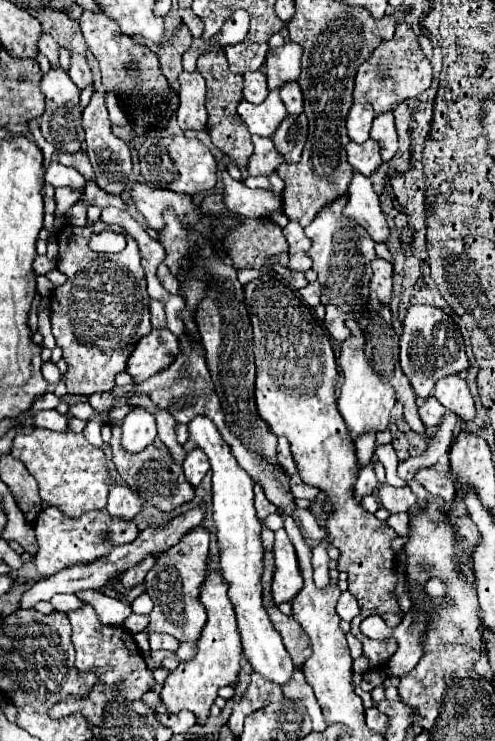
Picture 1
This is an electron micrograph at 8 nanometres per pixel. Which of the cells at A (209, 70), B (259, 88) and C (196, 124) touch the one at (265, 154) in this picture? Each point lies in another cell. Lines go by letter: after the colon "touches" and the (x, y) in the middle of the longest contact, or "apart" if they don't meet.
A: touches (252, 153)
B: apart
C: apart

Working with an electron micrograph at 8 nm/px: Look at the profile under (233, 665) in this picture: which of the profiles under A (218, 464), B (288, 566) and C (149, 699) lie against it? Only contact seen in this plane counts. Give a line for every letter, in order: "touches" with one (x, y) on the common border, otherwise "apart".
A: touches (233, 609)
B: apart
C: touches (161, 701)

